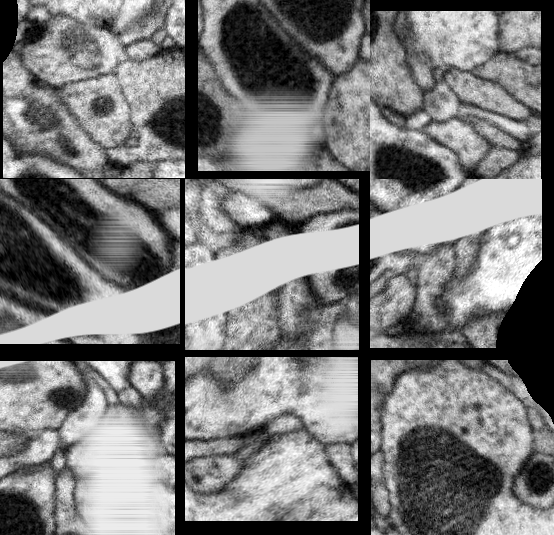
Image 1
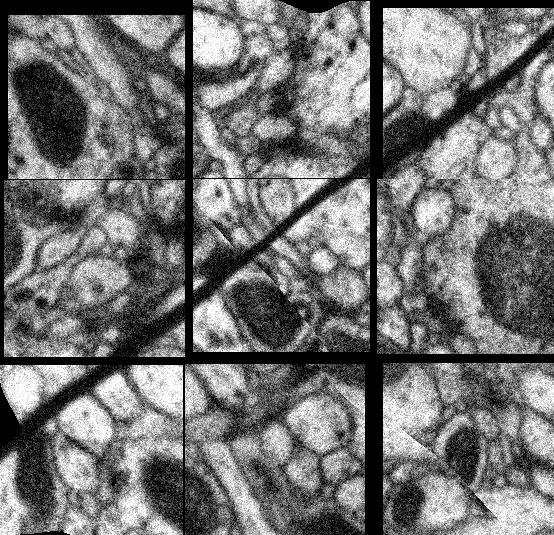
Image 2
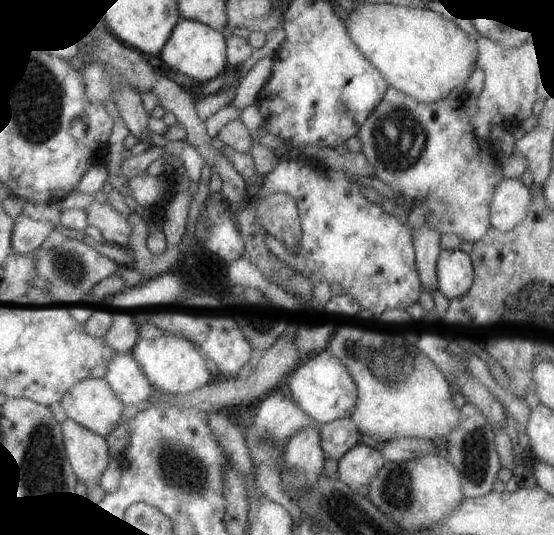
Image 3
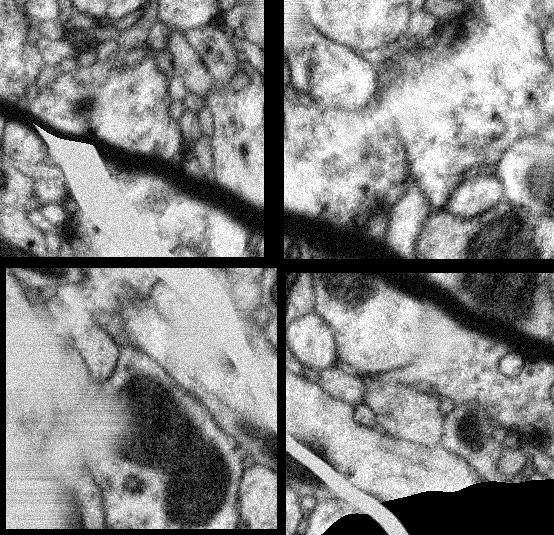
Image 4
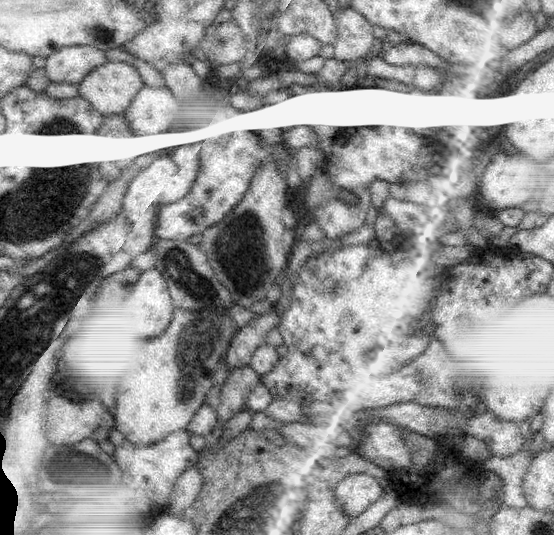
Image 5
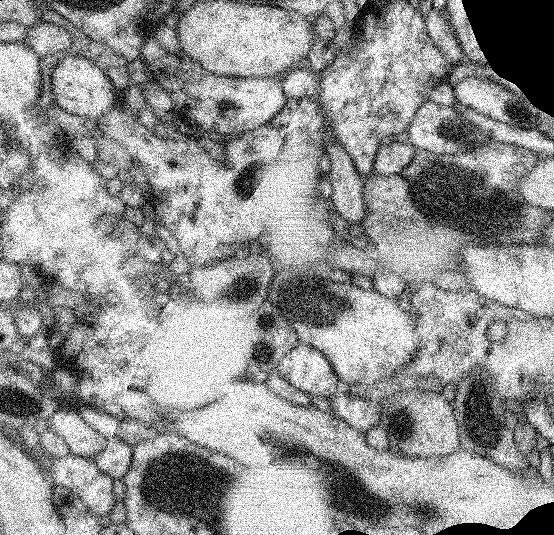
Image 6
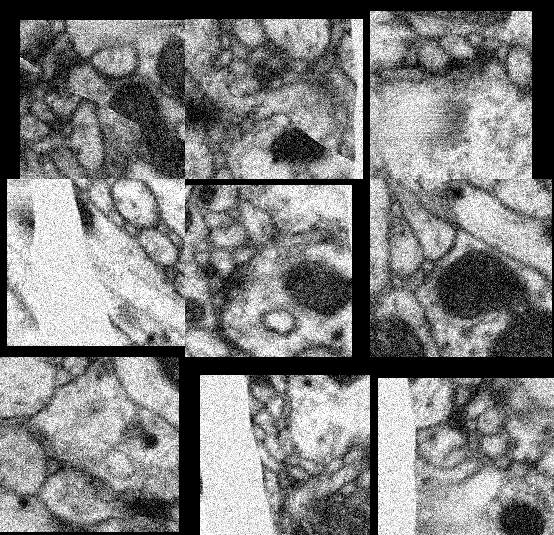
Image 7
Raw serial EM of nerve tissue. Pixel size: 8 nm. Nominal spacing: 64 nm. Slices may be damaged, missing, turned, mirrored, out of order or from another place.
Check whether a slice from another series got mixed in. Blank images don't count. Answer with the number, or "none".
1

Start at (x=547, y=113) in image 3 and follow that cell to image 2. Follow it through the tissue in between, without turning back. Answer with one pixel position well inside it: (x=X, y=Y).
(x=522, y=102)

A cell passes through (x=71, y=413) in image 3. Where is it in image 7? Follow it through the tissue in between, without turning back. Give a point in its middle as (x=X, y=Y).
(x=438, y=237)

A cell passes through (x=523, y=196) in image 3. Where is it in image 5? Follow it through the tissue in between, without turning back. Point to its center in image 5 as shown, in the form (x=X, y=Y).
(x=356, y=492)

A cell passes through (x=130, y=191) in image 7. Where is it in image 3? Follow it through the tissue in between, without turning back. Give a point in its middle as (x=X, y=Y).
(x=324, y=387)

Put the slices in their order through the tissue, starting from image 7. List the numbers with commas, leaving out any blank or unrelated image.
7, 4, 6, 5, 2, 3

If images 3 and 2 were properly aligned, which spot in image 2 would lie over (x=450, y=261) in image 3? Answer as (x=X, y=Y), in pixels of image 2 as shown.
(x=431, y=204)

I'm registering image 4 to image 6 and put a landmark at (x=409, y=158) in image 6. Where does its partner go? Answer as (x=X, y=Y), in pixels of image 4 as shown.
(x=492, y=201)

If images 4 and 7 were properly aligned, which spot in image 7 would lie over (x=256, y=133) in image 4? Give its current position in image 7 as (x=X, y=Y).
(x=483, y=508)

